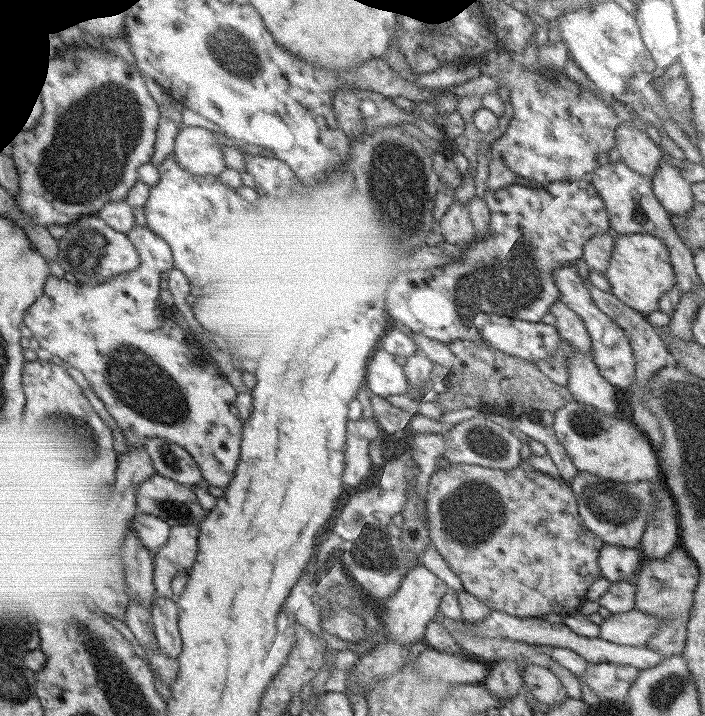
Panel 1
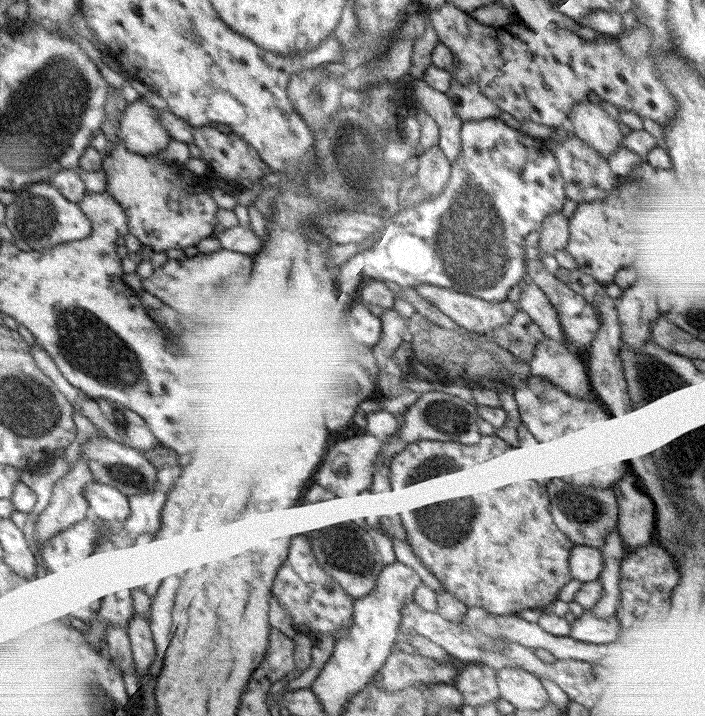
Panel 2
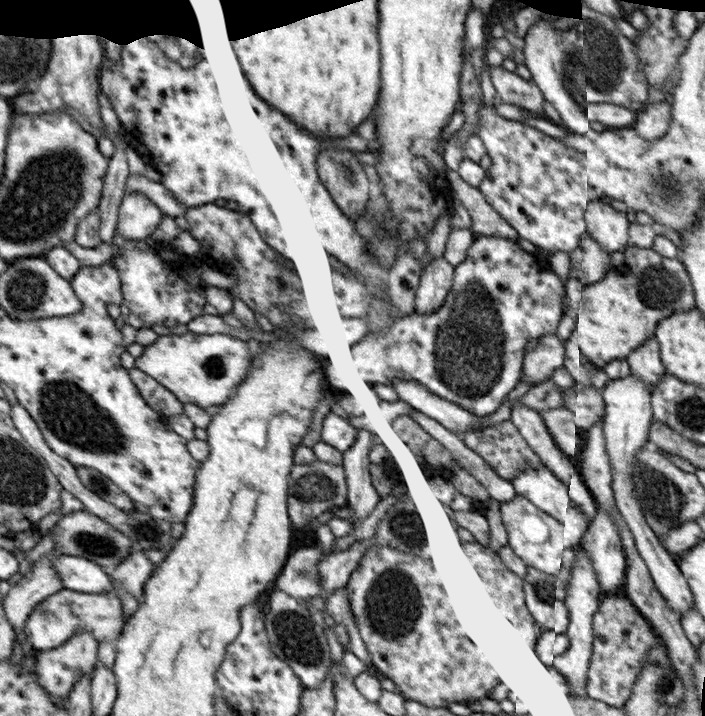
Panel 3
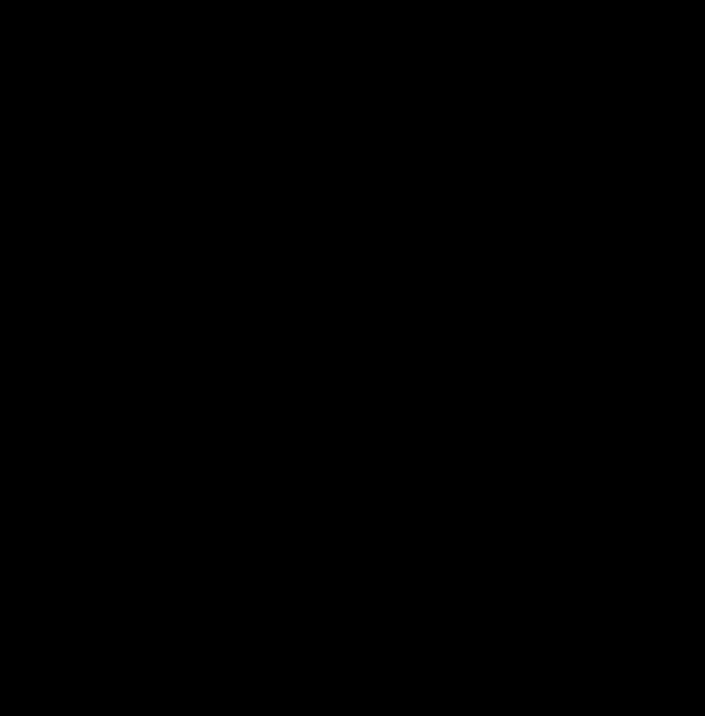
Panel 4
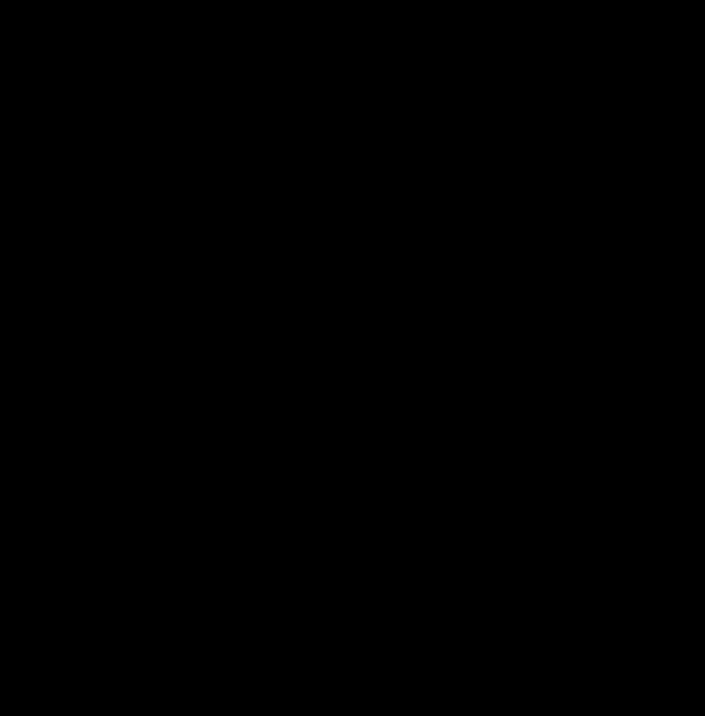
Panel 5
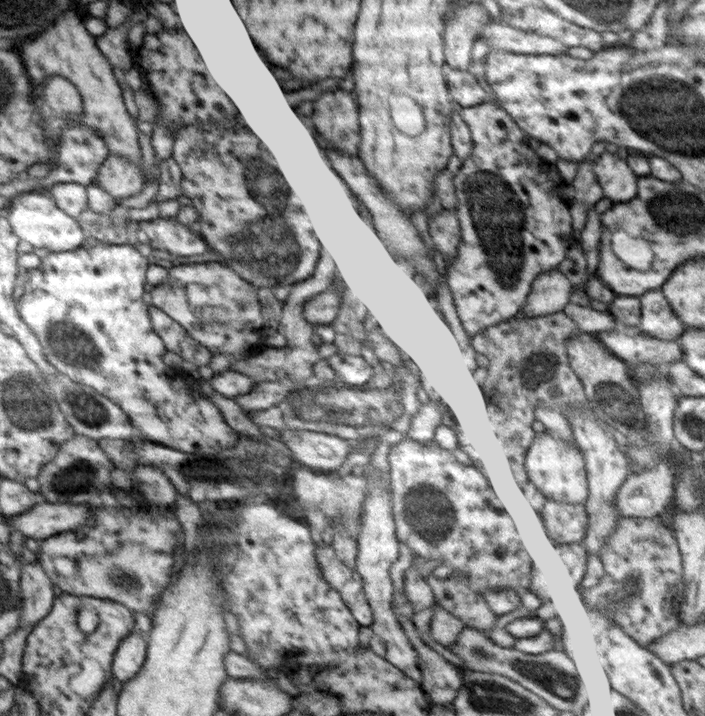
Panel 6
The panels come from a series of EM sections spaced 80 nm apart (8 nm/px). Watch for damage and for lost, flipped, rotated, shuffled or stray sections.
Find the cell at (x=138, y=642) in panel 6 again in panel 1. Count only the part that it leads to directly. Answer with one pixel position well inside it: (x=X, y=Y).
(x=165, y=613)

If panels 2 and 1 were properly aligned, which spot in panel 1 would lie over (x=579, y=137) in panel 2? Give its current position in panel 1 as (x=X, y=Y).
(x=626, y=171)

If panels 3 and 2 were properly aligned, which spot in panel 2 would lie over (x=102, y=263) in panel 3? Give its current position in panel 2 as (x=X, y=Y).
(x=107, y=184)

